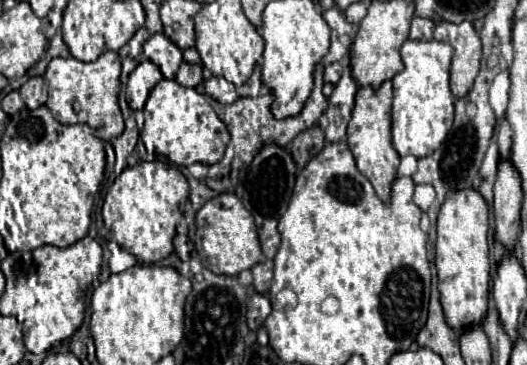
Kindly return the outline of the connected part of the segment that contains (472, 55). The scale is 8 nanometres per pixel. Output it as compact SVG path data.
M439 22L433 38L449 42L451 48L455 50L451 64L451 94L455 98L467 96L469 88L473 88L475 76L479 74L479 62L481 62L481 40L473 24Z

